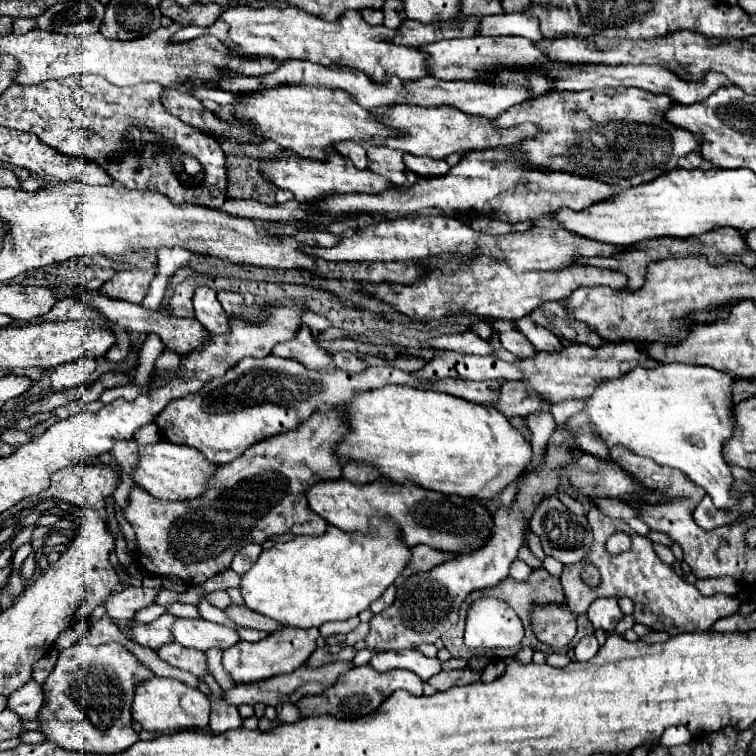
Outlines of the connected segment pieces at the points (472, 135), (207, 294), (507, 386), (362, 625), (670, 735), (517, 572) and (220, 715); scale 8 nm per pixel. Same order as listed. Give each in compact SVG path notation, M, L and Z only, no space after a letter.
M395 105L387 113L387 123L401 131L401 139L371 141L373 145L389 145L411 155L425 155L431 159L445 159L449 153L467 153L473 149L493 149L493 147L515 147L521 141L535 137L539 131L531 123L517 127L495 127L493 121L479 115L469 115L453 107L417 107L417 105Z
M199 285L193 295L195 319L209 331L209 333L225 333L229 329L229 317L221 303L217 301L217 293L209 285Z
M507 381L499 391L499 399L491 403L491 407L499 409L507 419L513 419L525 417L525 413L535 413L537 409L549 411L551 405L541 405L541 401L537 401L537 397L529 397L529 393L525 393L517 381Z
M360 622L359 625L346 635L345 645L354 646L358 641L364 640L369 633L370 627L366 622Z
M672 726L667 728L660 739L658 745L666 747L687 744L694 739L694 735L684 726Z
M515 559L515 561L513 561L511 573L513 573L513 577L515 577L515 579L519 579L519 581L527 581L531 571L533 571L533 569L531 569L527 563L523 563L521 559Z
M217 701L217 705L211 705L211 721L209 721L209 729L215 735L221 735L225 731L231 729L239 729L241 727L241 717L235 705L221 705L221 701Z

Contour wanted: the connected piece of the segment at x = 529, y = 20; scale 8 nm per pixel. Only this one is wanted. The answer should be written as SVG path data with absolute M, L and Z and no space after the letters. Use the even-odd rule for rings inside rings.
M501 13L501 15L493 15L493 17L481 17L477 35L479 37L519 35L519 37L527 37L531 41L541 39L539 21L533 21L533 17L525 17L523 13Z

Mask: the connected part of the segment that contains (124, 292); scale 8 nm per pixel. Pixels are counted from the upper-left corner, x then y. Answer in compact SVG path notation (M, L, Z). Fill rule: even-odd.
M155 267L123 269L123 271L115 273L115 277L109 279L101 287L101 293L109 293L109 297L121 297L125 301L141 303L143 297L147 295L147 289L149 289L149 283L153 277L155 277Z

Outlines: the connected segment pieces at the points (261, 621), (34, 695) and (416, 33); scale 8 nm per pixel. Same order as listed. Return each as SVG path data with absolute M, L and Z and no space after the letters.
M229 605L225 609L225 615L239 627L251 627L251 629L261 629L267 633L275 633L279 629L285 629L285 625L281 625L279 621L273 621L261 613L251 611L245 605Z
M35 681L25 683L21 689L9 695L9 709L19 713L27 721L37 721L39 711L43 707L43 691Z
M405 19L401 25L399 25L399 33L405 37L405 45L409 47L417 47L417 45L427 45L427 43L433 43L437 41L437 25L425 25L425 23L419 23L419 21L411 21L411 19Z

